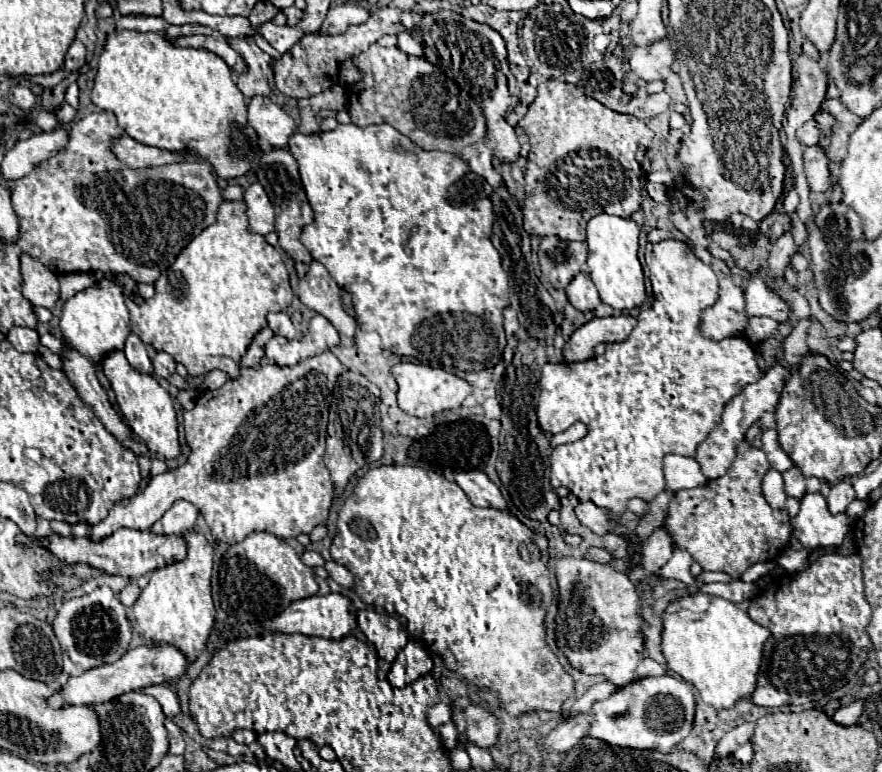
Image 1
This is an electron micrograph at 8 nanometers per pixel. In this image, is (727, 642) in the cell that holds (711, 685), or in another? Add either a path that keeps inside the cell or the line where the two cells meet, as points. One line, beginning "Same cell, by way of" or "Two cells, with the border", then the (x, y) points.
Same cell, by way of (716, 664)

